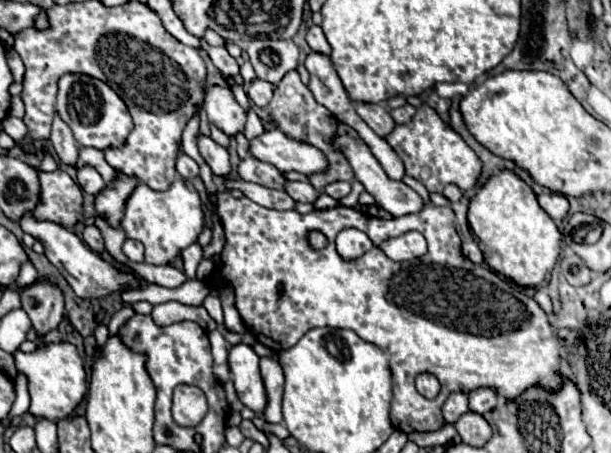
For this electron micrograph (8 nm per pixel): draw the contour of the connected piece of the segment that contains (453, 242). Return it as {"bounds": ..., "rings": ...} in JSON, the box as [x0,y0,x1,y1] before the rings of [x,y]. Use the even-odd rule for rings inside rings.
{"bounds":[205,192,561,434],"rings":[[[219,192],[219,194],[217,194],[217,212],[219,212],[219,216],[221,216],[223,230],[225,230],[225,248],[223,248],[223,252],[221,252],[219,264],[217,264],[215,270],[205,278],[205,284],[207,284],[209,288],[217,288],[219,284],[229,284],[229,286],[233,288],[233,294],[235,294],[235,308],[239,310],[245,328],[247,328],[263,346],[267,346],[267,348],[271,348],[271,350],[275,350],[275,352],[291,348],[307,330],[317,328],[317,326],[349,328],[349,330],[353,330],[361,340],[379,346],[379,348],[385,352],[385,356],[387,356],[387,360],[389,360],[389,366],[391,366],[391,372],[393,372],[391,424],[393,424],[397,430],[401,430],[401,432],[405,432],[405,434],[411,434],[411,432],[423,432],[423,430],[437,430],[437,428],[441,428],[443,424],[446,424],[445,420],[443,420],[443,416],[441,416],[441,404],[447,400],[447,396],[449,396],[451,392],[465,392],[465,394],[467,394],[467,392],[471,392],[471,390],[475,390],[475,388],[491,386],[491,388],[495,388],[501,396],[505,396],[507,400],[513,400],[515,396],[519,396],[525,388],[529,388],[529,386],[533,386],[533,384],[539,384],[539,386],[543,386],[543,388],[547,388],[547,390],[557,390],[557,388],[559,388],[559,384],[561,384],[561,366],[559,366],[561,356],[559,356],[559,350],[557,350],[557,336],[553,334],[553,330],[551,330],[551,326],[549,326],[547,314],[539,308],[539,304],[537,304],[533,298],[529,298],[527,294],[523,294],[523,290],[521,290],[517,284],[509,282],[507,278],[495,274],[495,272],[489,270],[489,268],[483,268],[483,266],[473,264],[471,260],[467,260],[467,258],[463,256],[463,252],[461,252],[461,238],[459,238],[455,226],[453,226],[455,214],[451,212],[451,208],[447,208],[447,206],[441,206],[441,208],[439,208],[439,206],[427,204],[427,206],[425,206],[421,212],[417,212],[417,214],[407,214],[407,216],[401,216],[401,218],[387,218],[387,220],[385,220],[385,218],[369,216],[369,214],[363,214],[363,212],[357,212],[357,210],[345,208],[345,206],[335,206],[335,208],[327,208],[327,210],[313,210],[313,212],[309,212],[309,214],[299,214],[299,212],[295,212],[295,210],[279,212],[279,210],[271,210],[271,208],[265,208],[265,206],[259,206],[259,204],[255,204],[253,200],[245,198],[245,196],[237,200],[237,198],[233,198],[229,192]],[[311,228],[321,230],[321,232],[329,238],[327,248],[323,248],[323,250],[313,250],[313,248],[307,244],[307,232],[309,232]],[[345,228],[357,228],[357,230],[365,232],[365,234],[371,238],[371,242],[375,244],[373,250],[365,252],[365,254],[359,256],[359,258],[343,260],[343,258],[339,256],[337,248],[335,248],[335,238],[337,238],[337,234],[339,234],[341,230],[345,230]],[[409,230],[419,230],[419,232],[427,238],[427,246],[429,246],[427,254],[429,254],[429,256],[425,254],[425,256],[421,256],[421,258],[415,258],[413,262],[393,262],[391,258],[387,258],[387,256],[377,248],[377,244],[381,244],[383,240],[389,240],[389,238],[393,238],[393,236],[405,234],[405,232],[409,232]],[[419,372],[431,372],[431,374],[437,376],[437,380],[441,382],[441,392],[439,392],[437,398],[427,400],[427,398],[423,398],[423,396],[415,390],[415,376],[417,376]]]}

